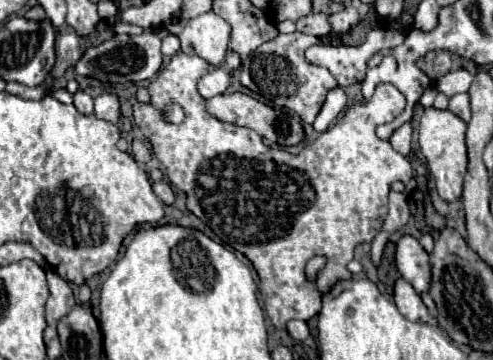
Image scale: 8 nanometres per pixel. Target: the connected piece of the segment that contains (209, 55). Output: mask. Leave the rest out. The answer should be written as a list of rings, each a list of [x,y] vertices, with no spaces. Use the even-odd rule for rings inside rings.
[[[208,11],[190,19],[184,31],[178,33],[178,39],[184,53],[198,55],[212,67],[220,67],[230,41],[230,25],[214,11]]]

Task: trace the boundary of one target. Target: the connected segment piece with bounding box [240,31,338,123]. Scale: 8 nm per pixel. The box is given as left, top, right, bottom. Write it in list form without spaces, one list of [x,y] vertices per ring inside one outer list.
[[[298,31],[292,35],[278,35],[278,39],[262,43],[254,53],[250,53],[250,57],[240,69],[242,85],[254,93],[260,93],[264,99],[280,107],[296,111],[304,123],[314,123],[328,91],[338,87],[336,79],[330,75],[328,69],[310,65],[304,59],[304,51],[316,43],[318,43],[316,37]]]

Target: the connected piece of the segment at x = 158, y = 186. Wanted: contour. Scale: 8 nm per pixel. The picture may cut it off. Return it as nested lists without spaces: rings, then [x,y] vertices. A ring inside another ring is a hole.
[[[166,181],[154,183],[154,193],[156,193],[166,205],[172,205],[172,203],[174,203],[174,191],[172,191],[172,187],[170,187]]]

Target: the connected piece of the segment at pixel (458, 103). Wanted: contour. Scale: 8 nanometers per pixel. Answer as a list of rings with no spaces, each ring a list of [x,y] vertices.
[[[460,93],[460,95],[454,95],[450,99],[450,105],[448,105],[448,111],[452,111],[454,115],[458,115],[462,121],[470,121],[470,101],[468,101],[468,93]]]

